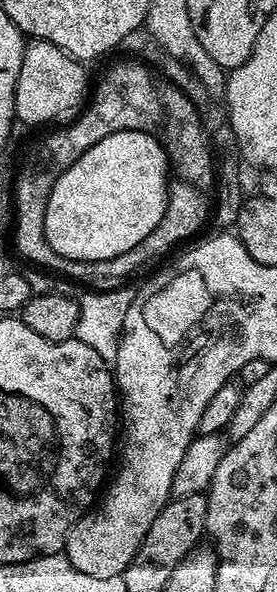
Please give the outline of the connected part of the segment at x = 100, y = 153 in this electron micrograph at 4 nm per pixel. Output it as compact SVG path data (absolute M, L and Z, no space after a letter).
M147 129L116 131L112 135L106 136L105 139L99 140L89 151L83 152L78 160L75 160L69 166L63 167L55 175L52 191L48 197L46 204L46 216L44 217L44 231L46 232L46 240L50 244L50 248L54 248L54 252L58 252L58 256L66 256L70 260L110 260L114 256L122 256L122 252L130 252L130 248L146 239L150 232L158 227L158 222L162 220L164 209L167 207L168 191L170 185L170 154L166 149L165 143L154 136L155 133L149 132Z

